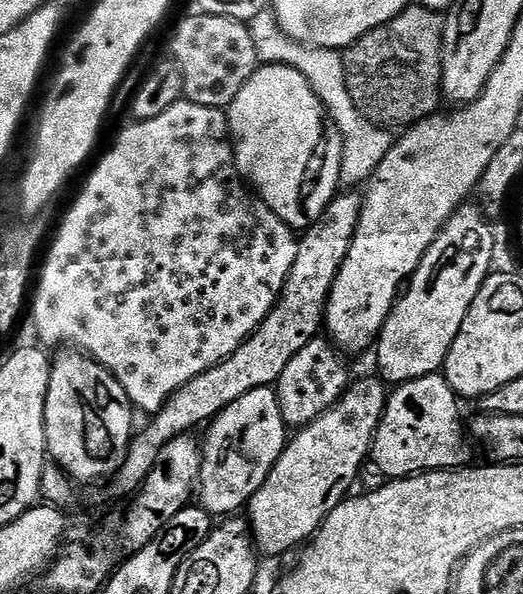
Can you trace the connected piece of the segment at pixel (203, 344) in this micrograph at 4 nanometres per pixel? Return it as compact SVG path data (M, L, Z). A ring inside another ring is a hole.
M180 100L153 119L132 121L130 125L120 132L115 147L88 176L79 199L64 216L63 223L59 226L59 235L47 254L43 275L40 278L38 275L33 301L29 306L29 318L31 314L35 330L39 333L38 341L44 347L74 348L94 362L100 362L121 384L121 388L125 388L132 407L136 411L144 410L147 416L153 416L167 399L173 397L182 386L189 384L189 380L201 376L201 372L221 364L221 360L237 352L241 343L263 323L283 292L289 268L293 268L293 260L297 260L299 244L296 231L284 224L240 178L239 170L235 167L235 152L227 128L227 115L220 107Z

